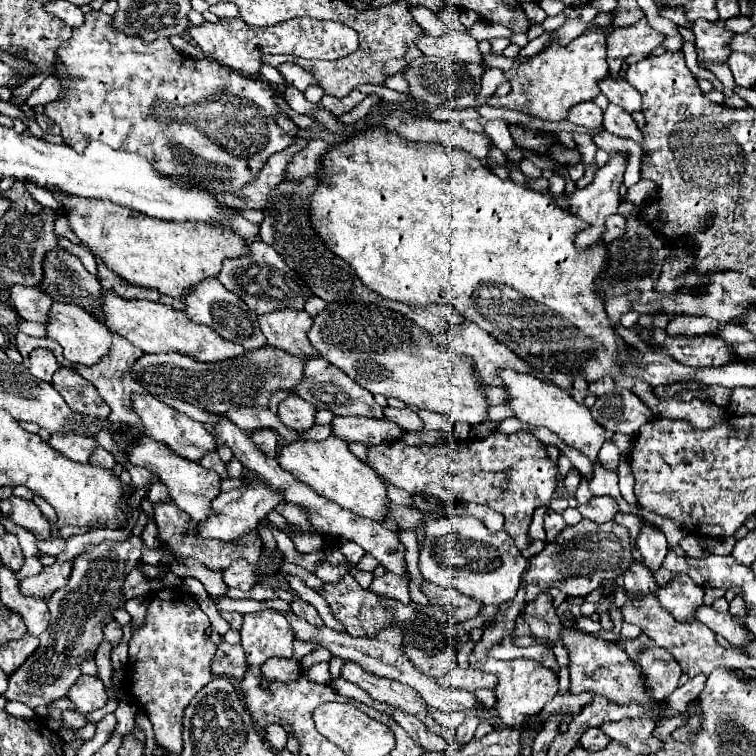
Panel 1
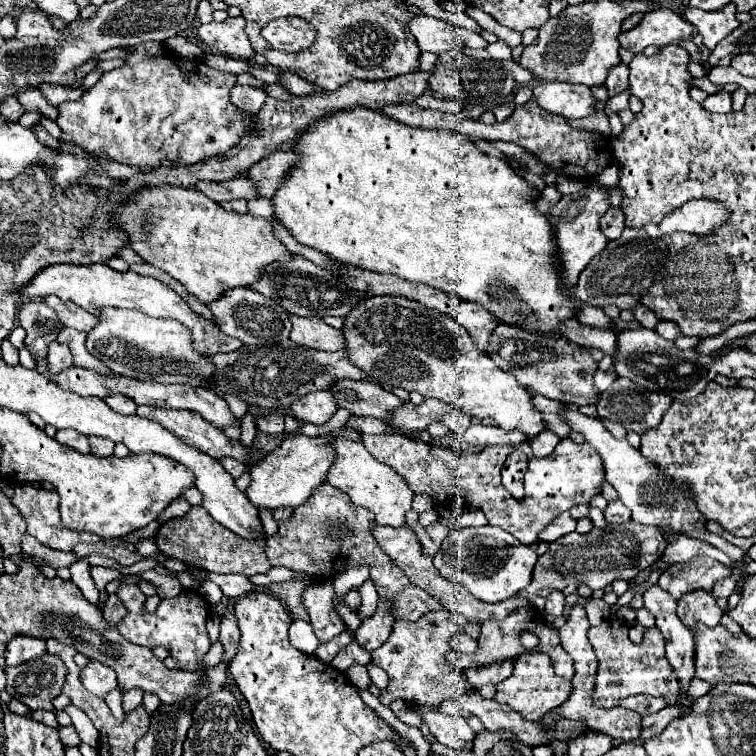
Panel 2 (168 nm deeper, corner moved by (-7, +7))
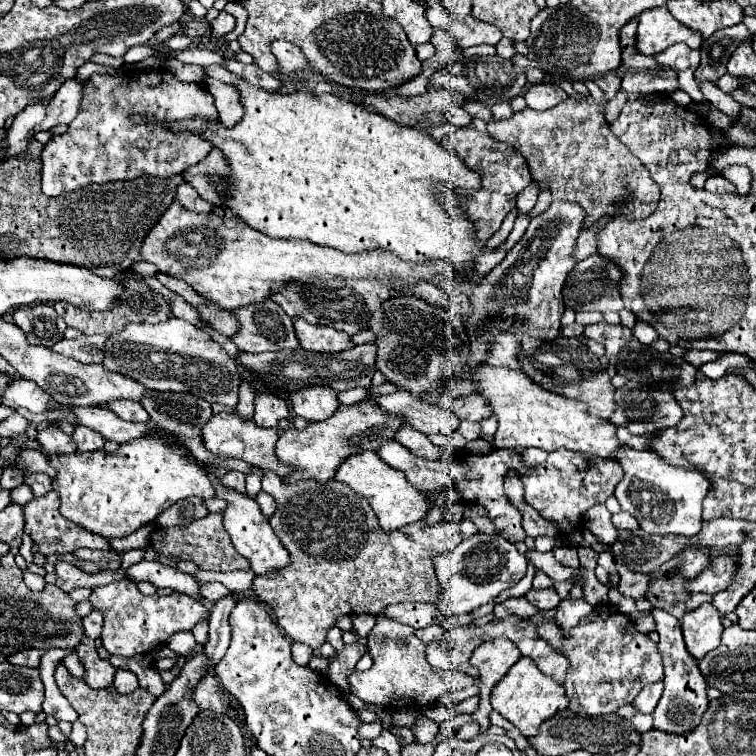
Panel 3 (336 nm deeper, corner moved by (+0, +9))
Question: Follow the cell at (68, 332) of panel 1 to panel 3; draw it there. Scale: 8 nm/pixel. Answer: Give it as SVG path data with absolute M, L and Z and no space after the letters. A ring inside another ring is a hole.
M172 317L164 323L146 325L130 323L124 331L110 335L104 367L122 373L148 389L192 393L208 403L220 403L230 409L238 403L240 371L234 357L230 357L216 341L192 323Z

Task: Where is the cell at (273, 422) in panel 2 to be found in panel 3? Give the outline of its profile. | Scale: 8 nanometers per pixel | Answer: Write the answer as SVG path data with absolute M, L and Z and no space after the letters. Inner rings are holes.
M266 391L258 393L254 421L260 427L276 427L276 423L280 419L286 419L286 417L290 417L286 401L282 401L280 397L276 397L272 393L266 393Z

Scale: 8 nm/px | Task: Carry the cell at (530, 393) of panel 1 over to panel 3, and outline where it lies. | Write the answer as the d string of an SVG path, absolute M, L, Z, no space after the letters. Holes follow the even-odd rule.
M622 447L618 453L618 463L624 469L624 477L614 495L620 501L622 511L628 511L638 519L640 529L646 533L670 533L684 537L694 537L700 531L702 501L712 489L706 475L694 469L672 467L652 451L636 451L630 447ZM662 491L680 491L680 499L670 499Z

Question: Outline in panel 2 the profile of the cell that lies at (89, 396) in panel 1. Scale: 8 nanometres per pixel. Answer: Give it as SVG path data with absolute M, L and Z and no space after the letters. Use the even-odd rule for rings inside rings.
M113 393L113 397L105 397L105 403L121 415L133 415L137 409L137 405L133 405L133 401L129 401L129 397L121 397L121 393Z

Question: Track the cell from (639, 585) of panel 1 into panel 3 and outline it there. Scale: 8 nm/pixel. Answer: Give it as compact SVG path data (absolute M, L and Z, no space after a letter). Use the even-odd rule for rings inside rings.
M652 609L652 617L656 619L656 631L660 635L658 651L664 659L664 693L652 713L654 729L666 731L666 733L686 733L698 725L706 707L710 705L710 699L706 695L708 683L698 669L698 661L690 657L690 653L686 653L680 621L660 609Z

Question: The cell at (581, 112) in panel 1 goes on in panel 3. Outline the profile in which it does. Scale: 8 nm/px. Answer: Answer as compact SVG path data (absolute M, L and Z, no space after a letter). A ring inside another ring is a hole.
M538 83L538 85L532 85L524 93L528 107L534 111L548 111L548 109L556 107L558 103L562 103L566 97L568 95L562 91L562 87L558 87L554 83Z

